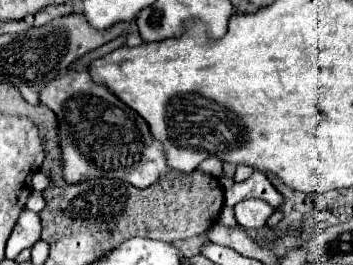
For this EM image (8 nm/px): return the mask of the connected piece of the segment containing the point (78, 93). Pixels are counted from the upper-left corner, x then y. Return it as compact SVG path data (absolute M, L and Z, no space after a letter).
M68 71L52 79L40 91L40 103L54 111L58 119L58 141L62 155L62 177L68 183L114 177L138 189L146 189L164 177L184 177L170 169L166 151L150 133L148 123L106 85L96 83L88 71Z

